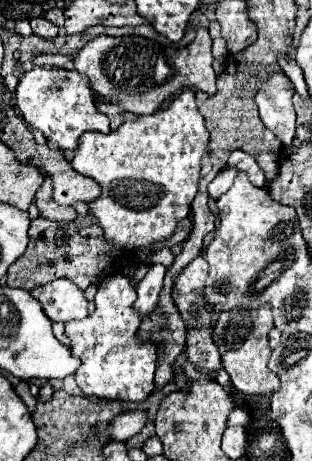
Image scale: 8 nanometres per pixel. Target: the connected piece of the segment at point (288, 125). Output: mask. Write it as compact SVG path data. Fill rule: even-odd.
M284 72L272 74L254 96L264 126L270 128L284 146L290 146L296 136L296 114L292 96L294 86Z

